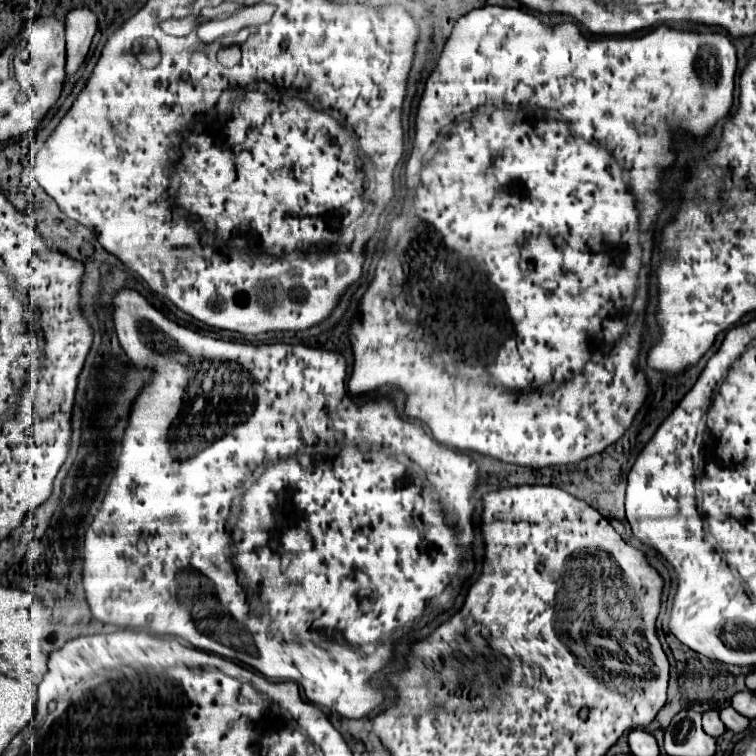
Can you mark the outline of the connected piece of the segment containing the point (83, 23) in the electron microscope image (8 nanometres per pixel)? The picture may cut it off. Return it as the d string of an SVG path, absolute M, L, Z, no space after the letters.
M76 8L66 16L66 76L72 76L84 62L92 36L96 32L96 16L88 8Z

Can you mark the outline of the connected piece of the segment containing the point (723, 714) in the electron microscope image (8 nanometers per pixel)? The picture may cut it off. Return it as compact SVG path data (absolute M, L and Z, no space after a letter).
M728 706L728 708L724 708L724 710L720 710L720 718L722 718L722 722L724 722L724 726L728 728L728 730L732 730L732 732L744 732L746 728L748 728L748 724L750 724L750 720L748 718L744 718L742 714L738 714L732 706Z

